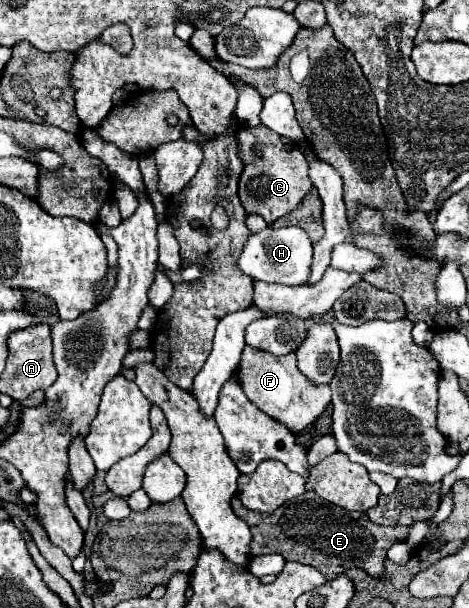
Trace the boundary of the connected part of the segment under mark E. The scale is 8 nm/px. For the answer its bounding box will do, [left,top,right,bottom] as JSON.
[231,491,407,579]

